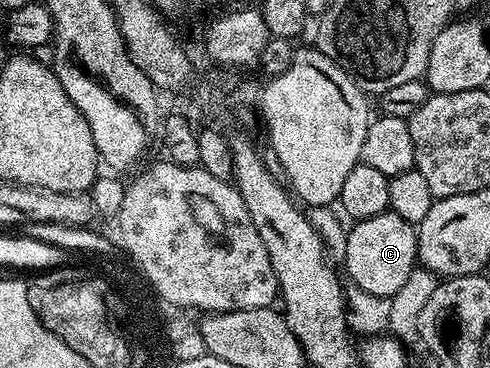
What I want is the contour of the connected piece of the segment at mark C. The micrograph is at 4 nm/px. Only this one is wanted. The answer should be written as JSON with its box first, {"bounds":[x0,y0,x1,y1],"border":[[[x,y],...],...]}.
{"bounds":[342,210,418,297],"border":[[[392,210],[383,211],[378,217],[355,220],[347,228],[347,239],[342,252],[344,267],[352,278],[351,284],[378,297],[391,297],[402,289],[406,277],[418,265],[416,254],[416,227],[402,221]]]}

